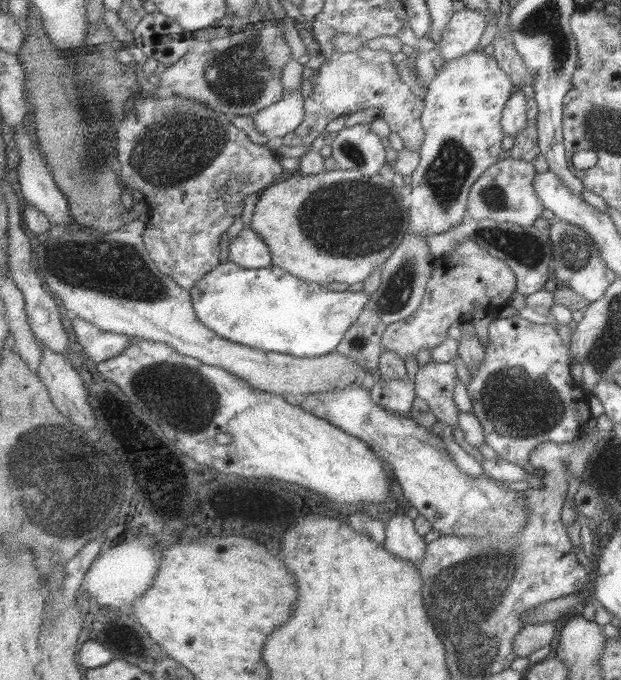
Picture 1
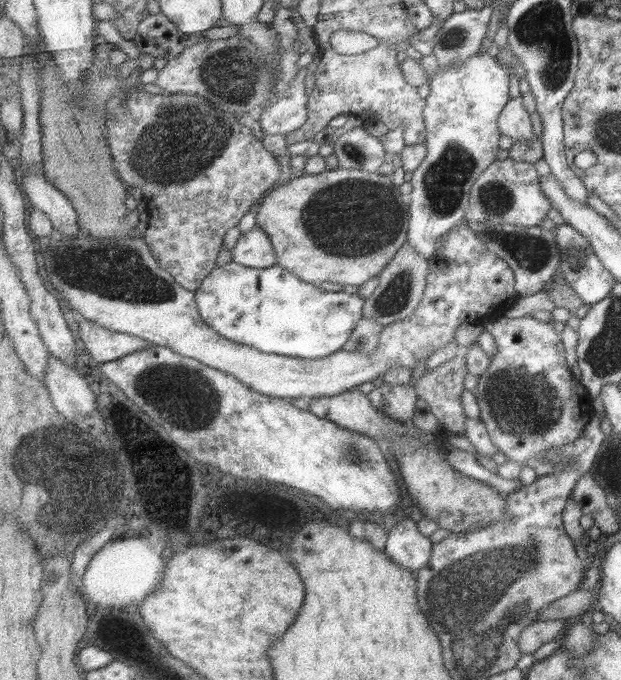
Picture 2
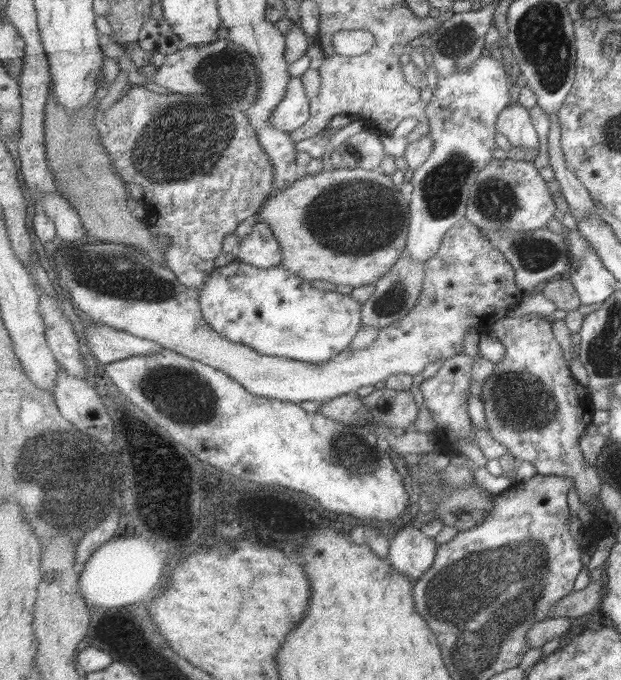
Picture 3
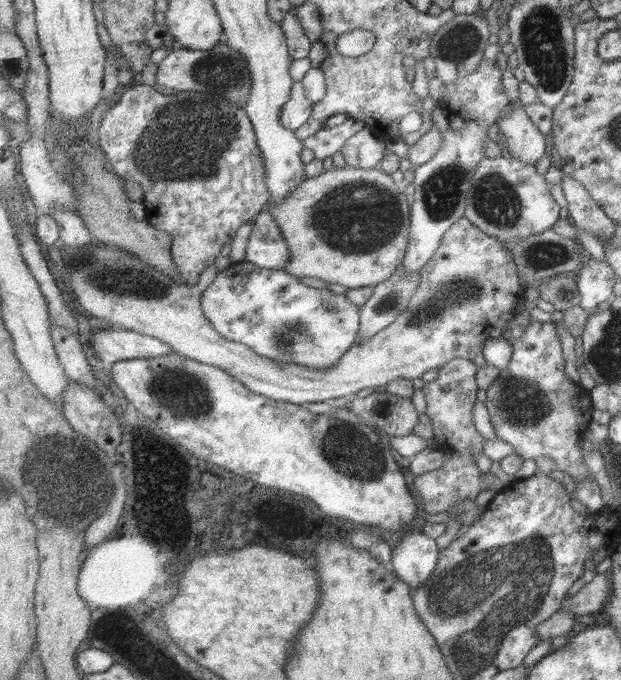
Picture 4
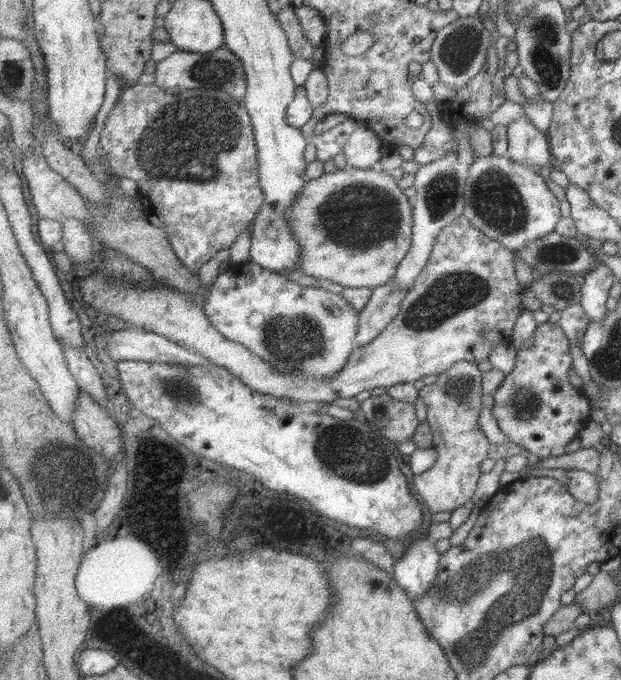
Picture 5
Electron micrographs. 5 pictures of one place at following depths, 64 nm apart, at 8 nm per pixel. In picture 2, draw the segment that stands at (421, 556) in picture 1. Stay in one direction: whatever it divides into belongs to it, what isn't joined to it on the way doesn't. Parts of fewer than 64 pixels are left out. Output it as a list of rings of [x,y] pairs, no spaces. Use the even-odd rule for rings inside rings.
[[[402,520],[389,531],[386,554],[401,568],[417,572],[432,560],[436,544],[421,530],[419,522]]]

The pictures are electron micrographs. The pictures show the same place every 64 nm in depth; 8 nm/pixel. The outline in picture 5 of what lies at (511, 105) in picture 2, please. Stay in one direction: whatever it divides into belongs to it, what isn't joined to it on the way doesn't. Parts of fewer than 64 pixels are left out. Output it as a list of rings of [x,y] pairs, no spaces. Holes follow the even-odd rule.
[[[526,116],[507,126],[506,158],[521,163],[533,171],[541,170],[547,162],[553,162],[546,133],[540,132]]]

